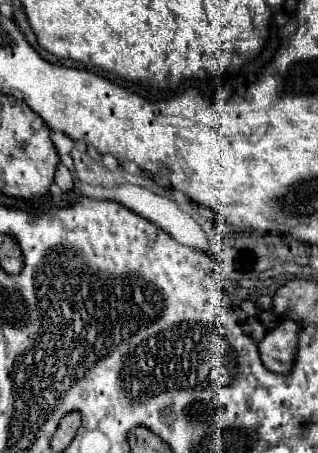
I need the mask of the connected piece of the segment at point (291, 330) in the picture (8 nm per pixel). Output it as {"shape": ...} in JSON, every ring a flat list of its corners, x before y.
{"shape":[[281,319,277,327,267,331,263,341,257,343,263,365,273,373,289,373,297,347,299,325,293,319]]}

